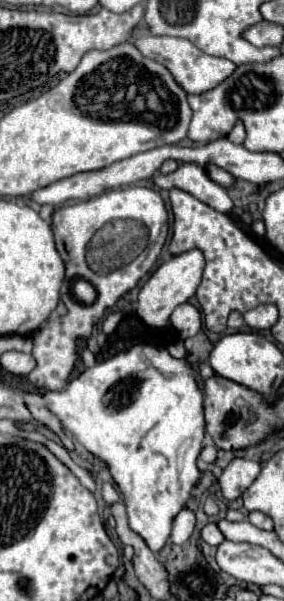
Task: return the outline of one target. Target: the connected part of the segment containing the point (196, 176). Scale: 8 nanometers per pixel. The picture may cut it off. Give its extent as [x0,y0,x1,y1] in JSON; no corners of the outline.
[152,163,234,213]

